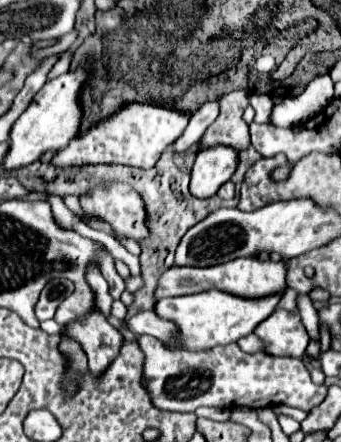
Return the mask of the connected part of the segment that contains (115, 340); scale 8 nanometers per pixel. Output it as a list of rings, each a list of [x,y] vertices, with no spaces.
[[[97,308],[87,322],[75,322],[75,326],[71,326],[71,334],[79,338],[79,344],[89,358],[89,372],[95,378],[111,366],[123,346],[123,334],[113,328]]]

